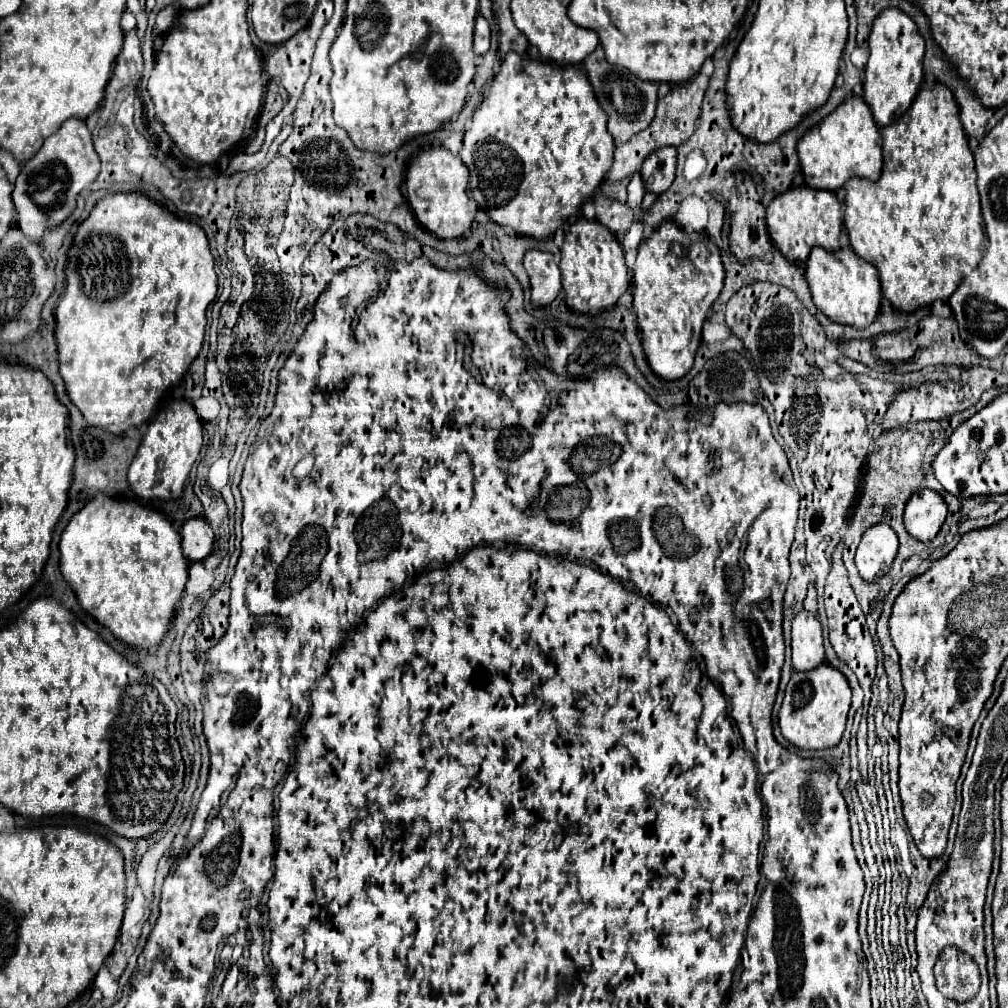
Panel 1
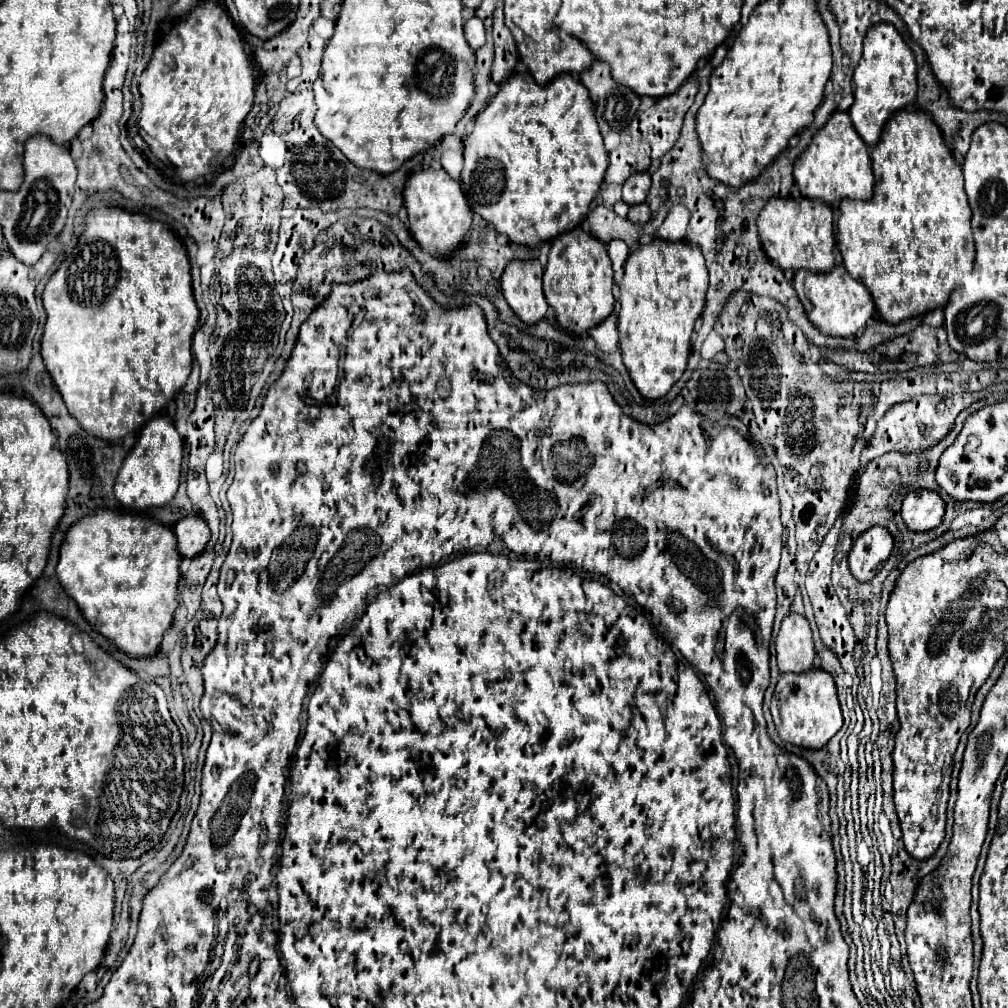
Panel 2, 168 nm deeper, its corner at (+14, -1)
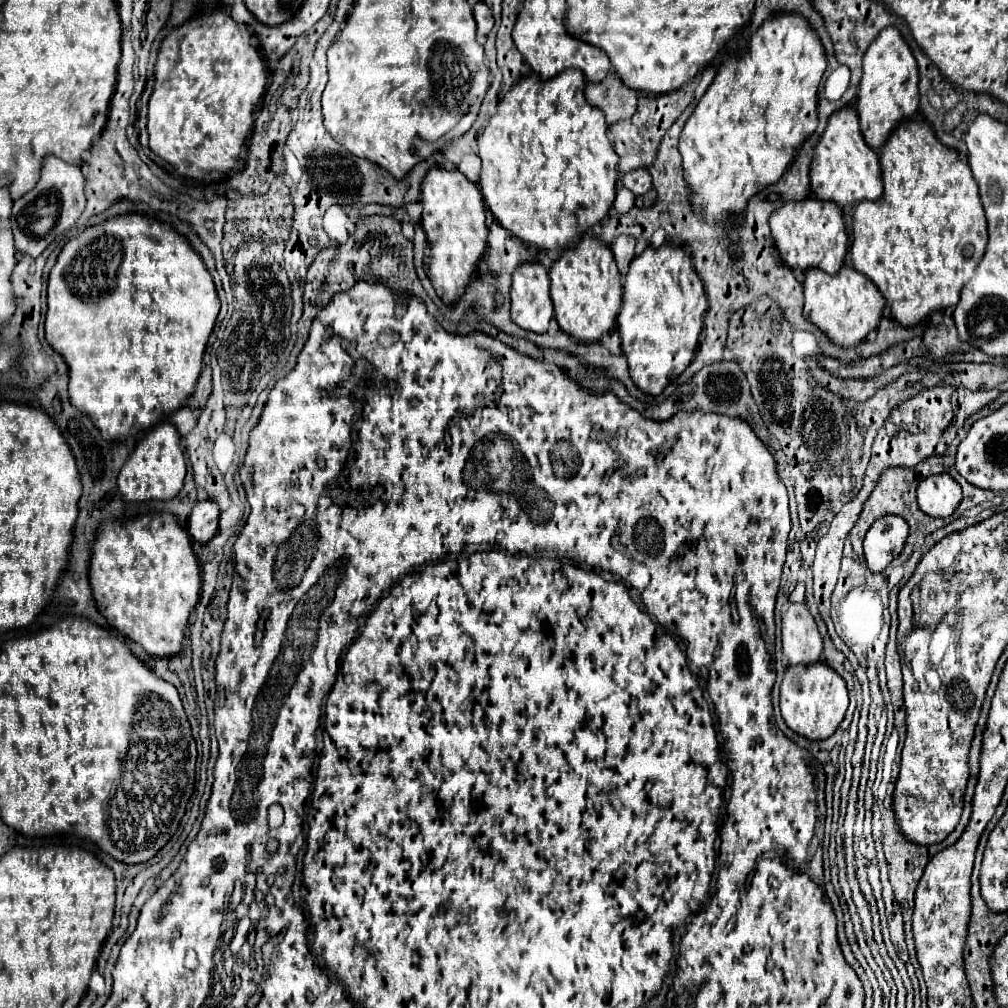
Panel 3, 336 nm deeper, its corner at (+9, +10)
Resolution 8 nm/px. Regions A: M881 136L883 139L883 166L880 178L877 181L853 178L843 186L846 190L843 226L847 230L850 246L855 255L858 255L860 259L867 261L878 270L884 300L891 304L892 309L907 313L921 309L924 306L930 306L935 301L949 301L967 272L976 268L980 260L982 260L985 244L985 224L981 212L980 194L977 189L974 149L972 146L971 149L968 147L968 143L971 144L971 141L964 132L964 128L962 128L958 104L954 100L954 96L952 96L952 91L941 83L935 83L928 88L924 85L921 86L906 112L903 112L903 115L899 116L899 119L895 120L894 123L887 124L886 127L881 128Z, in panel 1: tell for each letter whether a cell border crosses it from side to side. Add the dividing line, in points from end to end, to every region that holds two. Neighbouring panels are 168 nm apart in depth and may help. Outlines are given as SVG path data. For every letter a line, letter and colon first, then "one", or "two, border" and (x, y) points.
A: one

